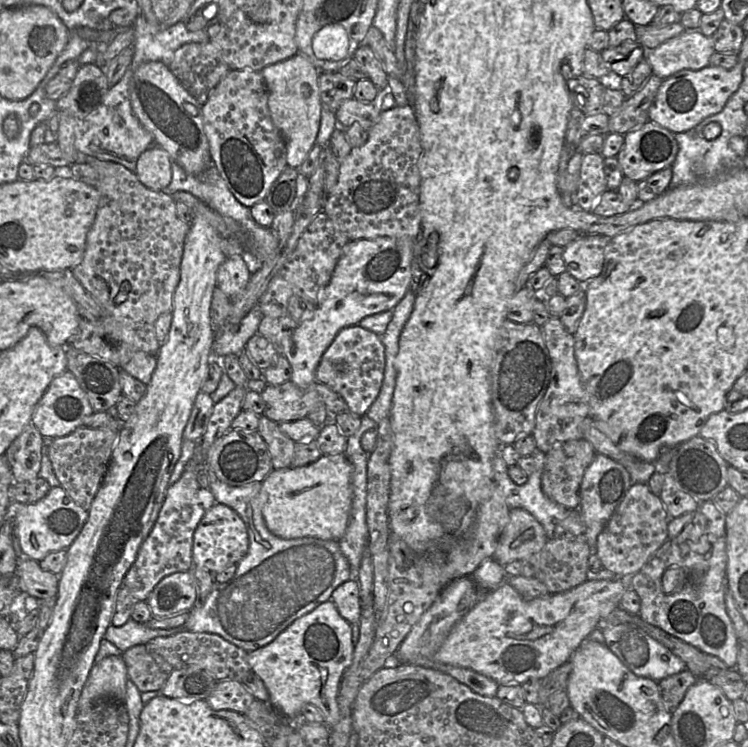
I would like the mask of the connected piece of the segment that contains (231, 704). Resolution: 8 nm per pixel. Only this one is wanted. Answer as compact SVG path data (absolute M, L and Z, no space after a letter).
M218 681L205 701L213 710L230 710L246 713L255 697L238 681Z

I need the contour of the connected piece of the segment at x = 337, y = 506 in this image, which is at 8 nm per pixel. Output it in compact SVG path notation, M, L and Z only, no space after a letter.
M327 454L322 455L315 462L301 467L289 467L286 469L273 469L269 475L262 482L262 488L260 492L260 508L264 517L265 524L268 530L277 537L282 539L297 539L303 537L314 537L323 540L333 540L339 542L346 532L348 520L350 516L352 506L352 465L343 454Z

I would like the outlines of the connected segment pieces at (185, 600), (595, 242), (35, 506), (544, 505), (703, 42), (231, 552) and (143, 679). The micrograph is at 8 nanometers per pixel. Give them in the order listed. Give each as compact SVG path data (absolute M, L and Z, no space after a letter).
M191 570L177 572L162 579L145 601L152 617L169 617L189 612L197 603L197 590Z
M580 234L564 249L566 271L584 285L598 277L603 270L611 238L600 234Z
M51 487L47 495L32 504L10 504L9 519L14 523L22 554L39 562L48 553L66 550L82 530L88 511L81 508L61 487Z
M536 448L534 457L534 471L526 483L515 484L507 474L508 466L497 454L492 460L494 481L502 490L505 502L509 509L522 508L533 515L543 526L547 538L551 538L556 524L566 518L571 510L550 498L541 487L541 477L545 463L545 453Z
M686 29L658 47L647 50L647 59L653 74L664 79L681 70L699 70L710 65L714 52L711 37L700 30Z
M215 503L199 522L193 536L194 566L217 574L231 565L237 565L247 554L249 538L242 518L230 507Z
M143 644L124 651L122 657L128 678L141 693L160 691L174 670L160 655L149 652Z

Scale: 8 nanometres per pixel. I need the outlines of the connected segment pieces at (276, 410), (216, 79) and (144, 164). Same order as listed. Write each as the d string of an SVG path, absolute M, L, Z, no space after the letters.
M291 380L279 385L267 385L261 397L265 403L264 415L277 423L307 418L317 403L325 404L330 419L347 411L344 399L317 381L305 388Z
M211 41L180 46L175 51L169 68L201 106L231 70Z
M154 144L140 154L135 173L146 187L165 191L172 179L172 159L166 150Z

